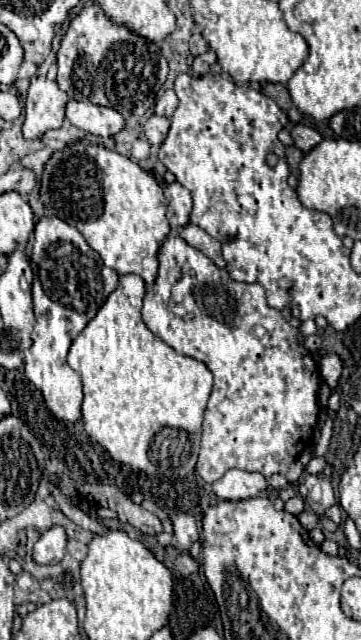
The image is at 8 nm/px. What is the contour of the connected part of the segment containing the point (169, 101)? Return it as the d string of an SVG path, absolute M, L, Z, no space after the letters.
M167 90L167 92L157 100L155 114L157 114L157 116L171 118L173 112L175 112L175 108L177 108L177 96L175 96L175 90Z

